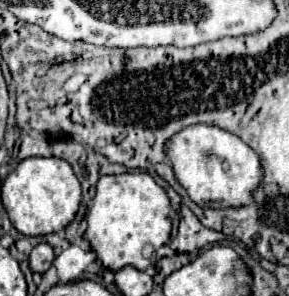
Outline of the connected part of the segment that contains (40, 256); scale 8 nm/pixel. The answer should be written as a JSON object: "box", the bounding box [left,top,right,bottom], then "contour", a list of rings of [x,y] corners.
{"box":[29,242,55,274],"contour":[[[41,242],[41,244],[37,244],[37,246],[31,250],[31,254],[29,254],[29,266],[31,266],[33,272],[43,274],[43,272],[49,270],[53,258],[55,258],[55,256],[53,256],[53,248],[51,248],[47,242]]]}

